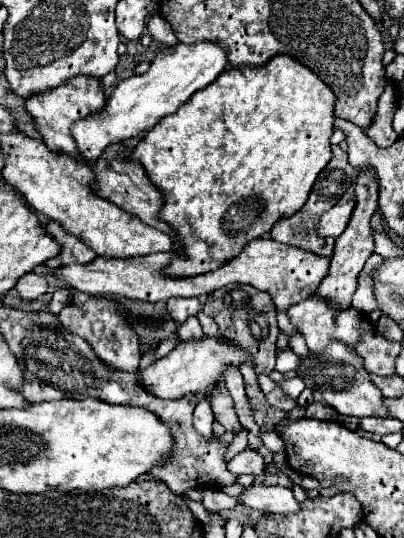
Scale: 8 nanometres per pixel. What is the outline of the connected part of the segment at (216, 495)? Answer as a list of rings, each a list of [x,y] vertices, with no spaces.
[[[210,487],[210,489],[204,489],[204,499],[202,499],[202,503],[206,503],[206,509],[208,509],[210,513],[220,513],[220,511],[224,511],[224,509],[232,509],[232,507],[238,503],[238,499],[226,495],[226,493],[220,491],[218,487]]]

